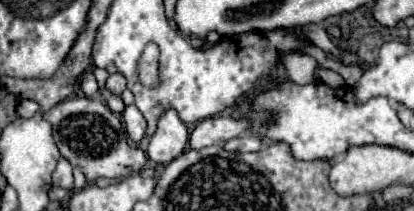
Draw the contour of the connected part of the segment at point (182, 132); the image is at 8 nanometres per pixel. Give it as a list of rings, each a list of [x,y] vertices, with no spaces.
[[[168,110],[166,114],[162,114],[158,130],[150,138],[148,156],[154,162],[168,164],[176,156],[180,156],[186,150],[186,146],[188,146],[188,128],[174,110]]]

